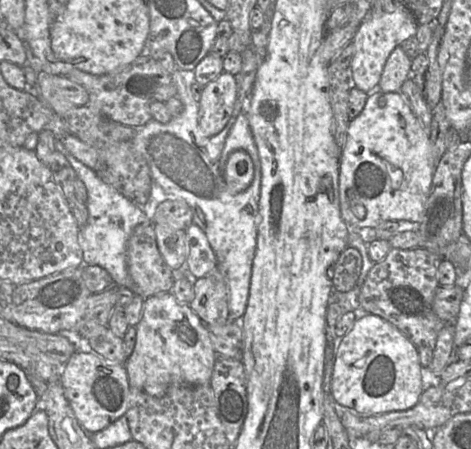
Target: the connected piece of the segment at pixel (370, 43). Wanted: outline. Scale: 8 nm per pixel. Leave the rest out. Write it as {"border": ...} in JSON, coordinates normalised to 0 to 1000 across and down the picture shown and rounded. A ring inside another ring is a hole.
{"border":[[[860,7],[830,29],[786,27],[771,45],[749,85],[754,118],[745,143],[743,171],[749,194],[781,209],[800,200],[815,147],[832,114],[856,94],[881,82],[890,51]]]}

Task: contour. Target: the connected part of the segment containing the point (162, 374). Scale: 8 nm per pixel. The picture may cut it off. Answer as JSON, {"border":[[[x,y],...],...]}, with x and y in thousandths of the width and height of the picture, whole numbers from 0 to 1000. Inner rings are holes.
{"border":[[[365,653],[321,659],[306,668],[299,710],[287,731],[287,773],[265,806],[276,864],[342,884],[369,855],[446,853],[461,788],[444,731],[403,677],[380,675]]]}

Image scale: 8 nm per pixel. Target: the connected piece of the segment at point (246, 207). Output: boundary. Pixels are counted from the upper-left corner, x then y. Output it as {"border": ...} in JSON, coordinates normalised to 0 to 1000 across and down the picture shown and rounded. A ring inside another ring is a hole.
{"border":[[[374,154],[369,158],[369,163],[365,165],[363,174],[365,174],[365,183],[372,189],[374,200],[376,200],[374,216],[378,216],[382,220],[382,225],[386,227],[386,232],[391,236],[389,247],[378,258],[365,261],[357,274],[340,274],[323,263],[323,267],[318,267],[312,276],[308,276],[306,281],[301,281],[299,285],[295,285],[287,292],[285,305],[280,310],[280,318],[287,327],[287,332],[291,334],[291,339],[312,361],[327,408],[344,419],[355,443],[386,445],[406,463],[406,468],[410,472],[410,497],[420,501],[433,514],[435,523],[439,526],[444,543],[446,543],[448,552],[452,555],[452,559],[459,568],[459,575],[461,575],[461,595],[478,619],[478,626],[480,626],[480,633],[484,639],[484,682],[486,682],[486,697],[490,699],[490,710],[507,713],[512,717],[512,710],[522,693],[522,684],[524,684],[524,675],[527,675],[531,635],[533,635],[533,615],[535,615],[535,590],[537,590],[537,579],[541,572],[544,548],[546,548],[548,490],[544,490],[546,481],[541,481],[541,479],[544,479],[544,470],[546,470],[546,459],[550,459],[550,439],[552,439],[552,419],[554,419],[554,414],[550,414],[550,408],[554,408],[552,405],[554,392],[544,392],[544,379],[539,379],[537,403],[535,403],[533,412],[516,428],[493,430],[484,421],[484,416],[476,403],[476,396],[471,394],[469,383],[467,383],[467,347],[469,347],[471,334],[476,330],[478,314],[484,305],[484,298],[499,274],[501,258],[493,258],[493,263],[486,267],[480,283],[467,296],[463,296],[461,301],[450,303],[450,305],[437,305],[435,301],[431,301],[431,296],[425,287],[425,281],[423,281],[423,229],[410,220],[403,203],[393,192],[389,171],[384,167],[384,156]]]}

